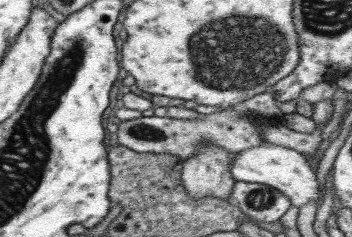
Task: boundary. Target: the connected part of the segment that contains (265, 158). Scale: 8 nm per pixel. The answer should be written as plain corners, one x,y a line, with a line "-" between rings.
265,142
230,156
230,164
231,175
236,181
265,184
277,188
290,199
291,206
300,208
308,202
317,202
320,198
316,171
314,172
313,167
308,164
306,157
292,148

